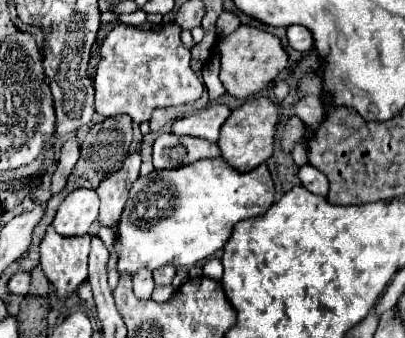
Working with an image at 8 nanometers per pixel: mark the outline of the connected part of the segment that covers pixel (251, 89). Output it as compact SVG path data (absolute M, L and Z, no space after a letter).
M241 25L235 33L223 37L217 43L217 49L221 53L221 81L227 93L239 99L247 99L265 89L287 67L289 61L279 37L251 25Z

